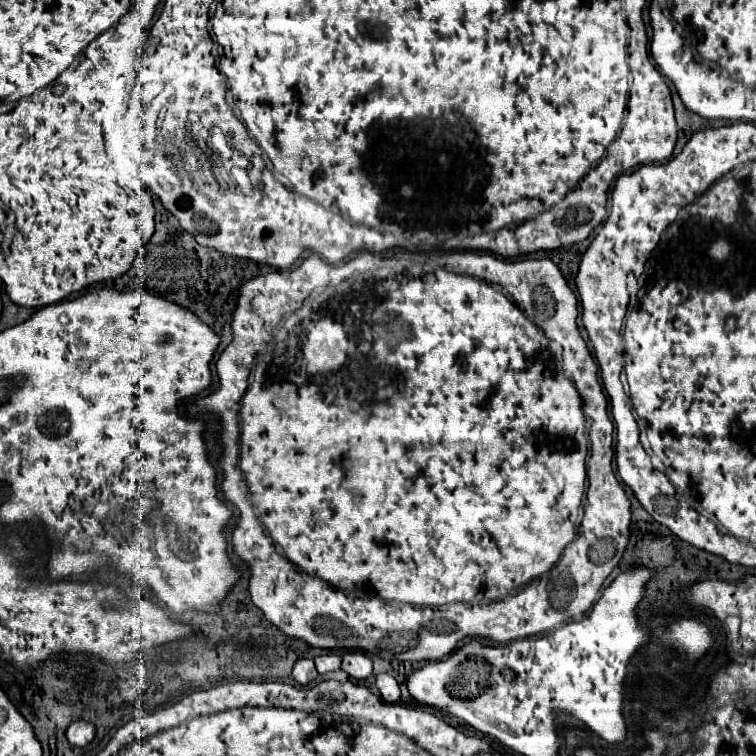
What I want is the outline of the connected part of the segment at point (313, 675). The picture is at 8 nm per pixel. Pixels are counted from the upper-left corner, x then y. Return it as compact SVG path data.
M301 658L301 660L297 660L297 664L293 666L293 678L295 678L301 686L313 684L313 682L319 678L313 660L311 660L311 658Z

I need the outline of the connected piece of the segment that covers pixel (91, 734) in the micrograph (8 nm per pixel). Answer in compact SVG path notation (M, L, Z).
M73 722L67 730L67 740L73 746L87 746L95 738L95 726L89 722Z

